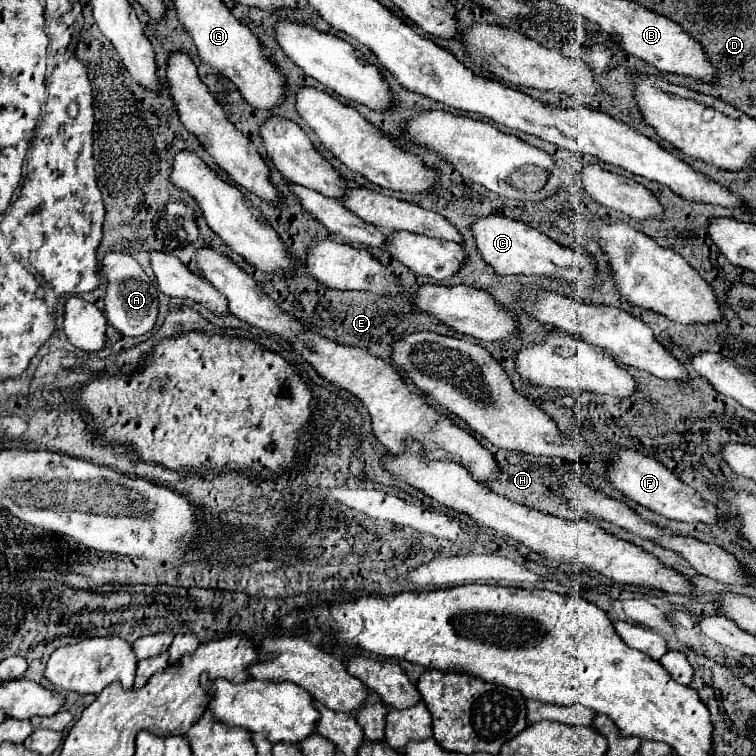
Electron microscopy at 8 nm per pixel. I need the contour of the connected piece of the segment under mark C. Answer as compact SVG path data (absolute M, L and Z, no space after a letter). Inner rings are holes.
M485 217L479 219L475 225L471 225L471 231L475 233L477 239L477 249L481 253L481 257L495 269L495 273L499 275L535 275L535 277L551 277L557 281L565 281L569 285L575 285L579 281L579 287L593 287L595 285L595 277L597 277L597 265L595 259L583 251L583 249L571 249L571 247L563 247L559 243L555 243L553 239L549 239L547 235L531 229L529 225L521 223L521 221L513 221L507 217Z

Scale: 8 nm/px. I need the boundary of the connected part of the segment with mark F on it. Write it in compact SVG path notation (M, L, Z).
M619 449L615 451L615 465L607 473L611 485L619 489L625 497L637 501L639 505L675 521L685 523L705 523L705 525L723 525L719 521L717 513L713 511L713 505L707 503L693 487L685 485L681 479L677 479L669 469L665 469L659 461L641 455L639 451L631 449Z

